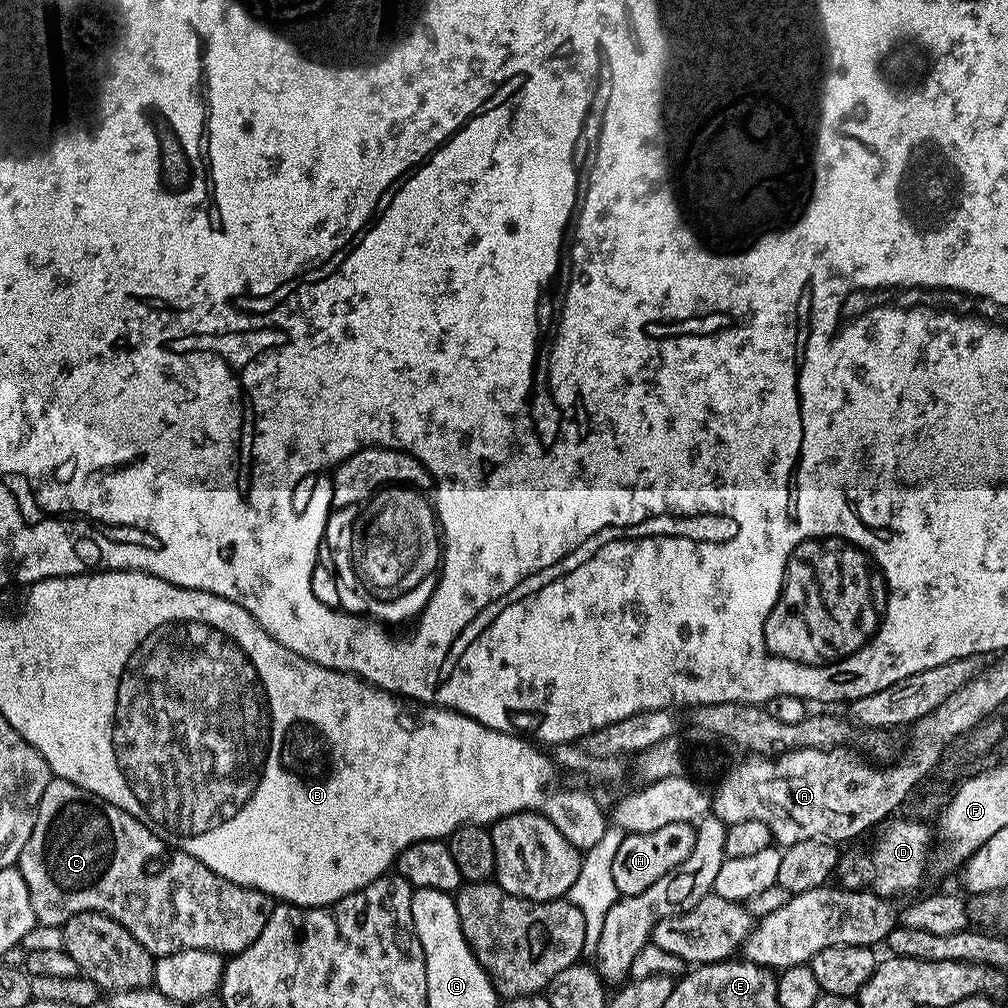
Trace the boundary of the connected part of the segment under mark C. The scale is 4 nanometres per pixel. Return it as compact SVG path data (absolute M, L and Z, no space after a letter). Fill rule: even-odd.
M53 778L46 790L42 790L34 830L22 850L18 867L22 878L26 878L37 924L61 927L74 914L100 912L130 930L156 958L182 950L210 950L221 954L246 950L262 934L262 926L266 926L274 907L273 897L257 888L241 888L214 874L198 858L170 847L126 810L82 790L74 782L59 778Z

